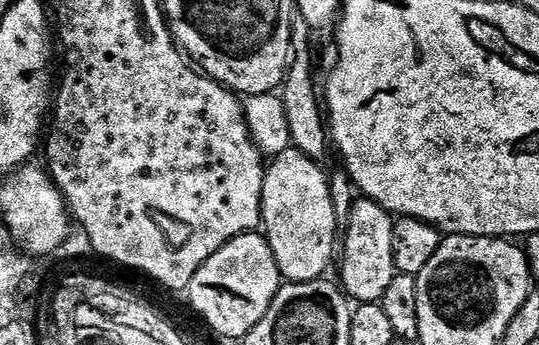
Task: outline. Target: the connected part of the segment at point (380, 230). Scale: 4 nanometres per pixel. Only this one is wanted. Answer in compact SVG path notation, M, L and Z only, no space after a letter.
M367 199L353 200L352 214L342 233L344 258L340 261L341 282L339 281L343 292L353 302L380 303L397 275L394 263L393 220L393 214L386 212L378 203Z

